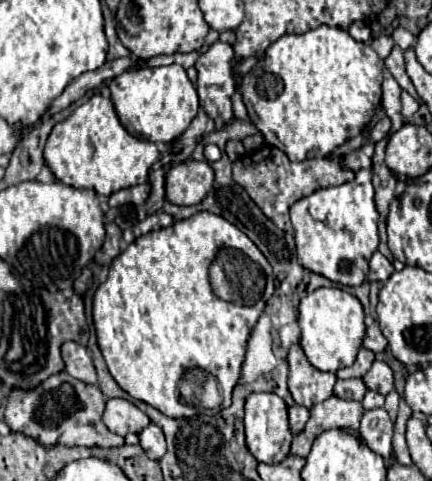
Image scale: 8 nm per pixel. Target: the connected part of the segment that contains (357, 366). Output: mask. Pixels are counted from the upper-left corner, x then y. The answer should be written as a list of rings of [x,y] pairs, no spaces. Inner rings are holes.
[[[360,348],[356,362],[354,362],[352,366],[348,366],[348,368],[338,370],[336,376],[338,376],[338,378],[362,378],[362,376],[370,370],[372,362],[374,362],[374,352],[370,352],[370,350],[366,350],[366,348]]]

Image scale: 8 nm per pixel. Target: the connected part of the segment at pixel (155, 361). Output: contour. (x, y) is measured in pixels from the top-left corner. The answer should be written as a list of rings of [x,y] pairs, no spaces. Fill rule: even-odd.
[[[204,210],[186,220],[178,220],[168,228],[136,238],[124,252],[120,252],[112,260],[106,282],[100,284],[94,294],[92,316],[94,316],[98,346],[112,378],[132,398],[158,408],[162,414],[170,418],[190,418],[196,414],[196,408],[188,408],[188,404],[180,400],[178,382],[186,368],[202,368],[210,372],[220,382],[224,408],[228,408],[232,390],[240,378],[248,336],[272,292],[274,292],[274,274],[266,256],[256,248],[256,244],[244,232],[240,232],[228,220]],[[222,244],[236,246],[238,250],[242,250],[242,254],[246,254],[246,258],[250,258],[250,262],[258,262],[258,270],[262,270],[266,286],[262,286],[262,298],[258,298],[254,306],[238,306],[234,302],[222,302],[218,296],[214,296],[208,282],[208,266],[212,264]]]

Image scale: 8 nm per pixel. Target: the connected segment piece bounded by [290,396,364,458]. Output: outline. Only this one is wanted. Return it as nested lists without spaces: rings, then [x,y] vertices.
[[[330,396],[328,400],[314,404],[310,410],[308,424],[300,434],[294,436],[290,452],[306,458],[310,452],[310,446],[318,434],[322,434],[324,430],[330,430],[330,428],[358,430],[362,414],[364,414],[364,408],[360,402],[340,400],[338,396]]]

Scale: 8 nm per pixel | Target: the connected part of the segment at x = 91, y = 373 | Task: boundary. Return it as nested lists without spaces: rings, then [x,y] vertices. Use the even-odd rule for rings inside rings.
[[[64,342],[62,344],[62,358],[64,358],[64,370],[86,382],[86,384],[96,384],[96,370],[92,364],[92,358],[88,356],[86,348],[80,346],[78,342]]]

